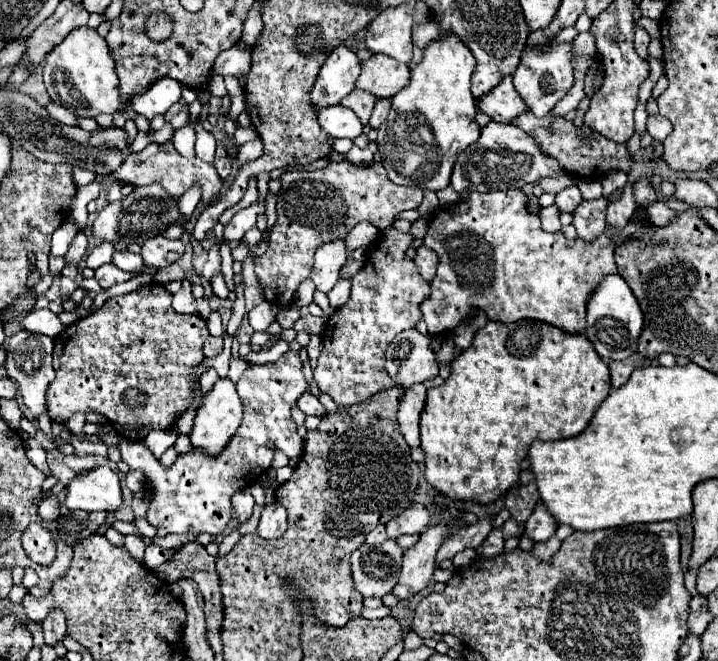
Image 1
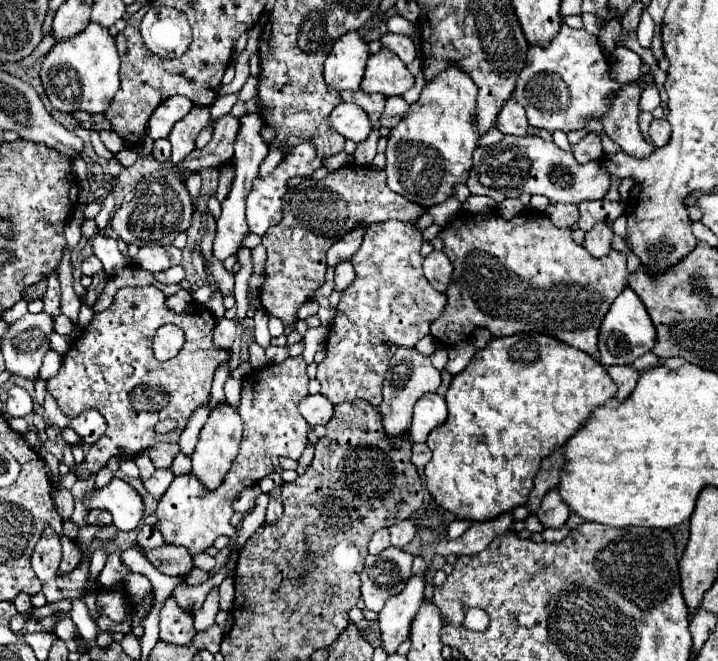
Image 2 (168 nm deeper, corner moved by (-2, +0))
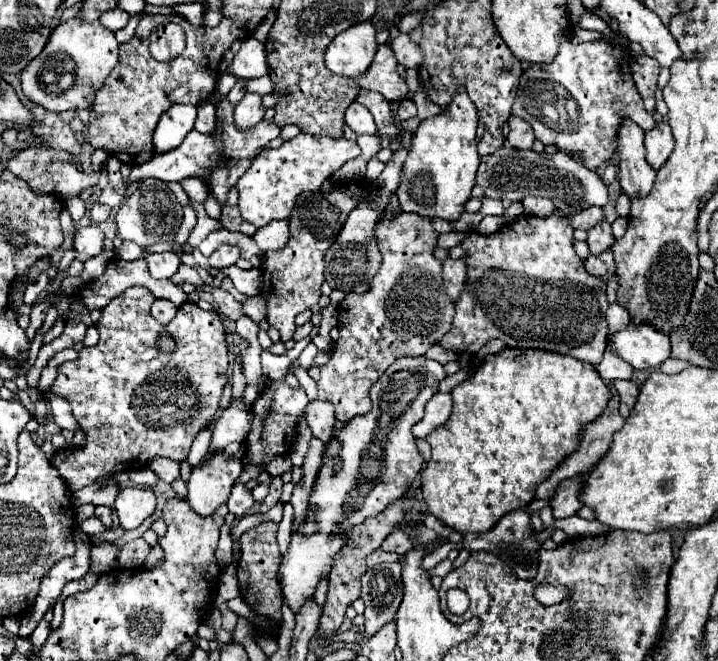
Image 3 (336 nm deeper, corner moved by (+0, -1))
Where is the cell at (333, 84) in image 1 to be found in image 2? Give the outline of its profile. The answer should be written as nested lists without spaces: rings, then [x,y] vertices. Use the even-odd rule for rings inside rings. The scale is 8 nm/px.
[[[357,31],[343,33],[325,59],[327,85],[337,91],[357,91],[369,55],[369,45]]]

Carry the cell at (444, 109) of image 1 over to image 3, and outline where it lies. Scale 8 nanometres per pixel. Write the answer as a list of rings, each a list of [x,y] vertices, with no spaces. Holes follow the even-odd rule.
[[[461,86],[453,94],[451,104],[445,106],[437,116],[423,120],[411,138],[409,156],[403,164],[401,184],[397,188],[397,198],[403,212],[415,212],[427,218],[443,218],[443,220],[457,220],[461,216],[463,204],[469,200],[471,188],[475,186],[475,172],[479,166],[475,136],[477,136],[477,108],[467,96],[467,90]]]

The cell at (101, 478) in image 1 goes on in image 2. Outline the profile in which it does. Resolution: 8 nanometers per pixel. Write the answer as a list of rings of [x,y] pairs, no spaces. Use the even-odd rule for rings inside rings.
[[[113,479],[107,487],[95,489],[87,495],[85,503],[91,509],[107,509],[113,513],[113,525],[119,531],[133,531],[143,519],[143,497],[123,479]]]

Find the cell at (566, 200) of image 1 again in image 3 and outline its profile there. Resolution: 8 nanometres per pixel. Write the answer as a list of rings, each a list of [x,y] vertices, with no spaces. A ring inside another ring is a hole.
[[[601,220],[597,226],[587,230],[587,244],[591,254],[601,254],[603,250],[611,248],[611,242],[615,242],[611,234],[611,224],[607,220]]]

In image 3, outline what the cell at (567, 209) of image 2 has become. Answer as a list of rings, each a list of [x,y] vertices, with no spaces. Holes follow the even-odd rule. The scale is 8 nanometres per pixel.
[[[587,208],[575,214],[567,214],[565,216],[569,220],[569,224],[573,228],[581,228],[581,230],[589,230],[591,226],[595,226],[595,222],[599,222],[599,218],[603,218],[603,210],[601,208]]]

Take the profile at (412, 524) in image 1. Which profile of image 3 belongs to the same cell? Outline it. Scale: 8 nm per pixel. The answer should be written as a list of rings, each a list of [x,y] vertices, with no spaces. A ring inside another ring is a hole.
[[[393,530],[381,544],[383,550],[389,550],[389,552],[397,552],[397,554],[407,554],[413,544],[409,540],[409,536],[403,532],[403,530]]]

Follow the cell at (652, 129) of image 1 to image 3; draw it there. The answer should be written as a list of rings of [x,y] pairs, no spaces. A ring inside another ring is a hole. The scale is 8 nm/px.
[[[665,120],[645,132],[645,150],[647,150],[647,162],[655,170],[659,166],[663,166],[663,162],[667,162],[667,158],[673,150],[673,134]]]

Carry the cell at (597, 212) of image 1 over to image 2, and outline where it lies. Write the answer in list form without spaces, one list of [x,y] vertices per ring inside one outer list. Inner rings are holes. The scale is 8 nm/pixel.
[[[597,223],[591,231],[585,233],[585,249],[589,251],[591,257],[605,257],[611,251],[611,241],[613,241],[613,231],[605,223]]]

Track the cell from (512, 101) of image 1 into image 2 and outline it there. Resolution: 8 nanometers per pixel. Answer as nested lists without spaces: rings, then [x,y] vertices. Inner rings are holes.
[[[509,99],[501,113],[499,113],[499,121],[497,121],[497,129],[505,135],[529,135],[527,129],[529,129],[529,123],[527,123],[527,117],[525,117],[525,109],[521,105],[517,105],[513,99]]]

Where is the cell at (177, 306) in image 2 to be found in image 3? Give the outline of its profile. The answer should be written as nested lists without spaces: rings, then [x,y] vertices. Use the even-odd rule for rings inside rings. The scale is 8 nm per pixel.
[[[155,300],[153,306],[151,306],[153,318],[159,320],[161,324],[171,322],[171,318],[175,316],[175,312],[177,312],[177,306],[173,302],[169,302],[169,300]]]

